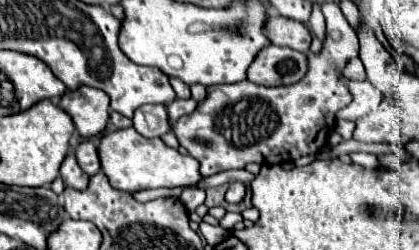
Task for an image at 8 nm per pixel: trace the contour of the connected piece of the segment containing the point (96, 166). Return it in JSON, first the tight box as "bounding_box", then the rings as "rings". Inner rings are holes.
{"bounding_box":[75,141,101,175],"rings":[[[83,141],[79,143],[75,157],[79,159],[79,165],[83,167],[83,171],[87,175],[95,175],[101,171],[101,163],[99,163],[99,153],[97,153],[97,145],[93,141]]]}

